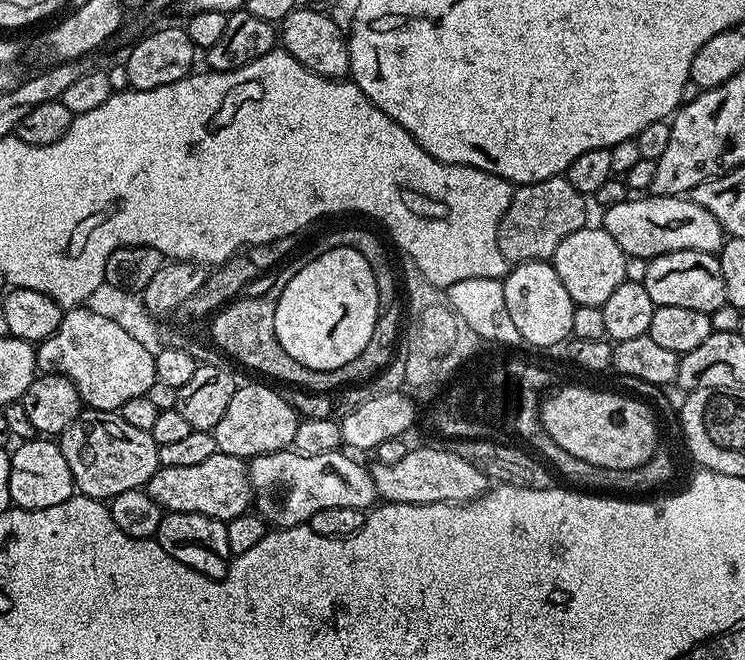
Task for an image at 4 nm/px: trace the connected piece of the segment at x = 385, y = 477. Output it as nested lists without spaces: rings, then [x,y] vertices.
[[[447,447],[415,448],[398,462],[373,463],[370,471],[374,478],[377,497],[389,504],[462,504],[483,496],[490,481],[483,470],[475,468],[466,458],[458,458]]]

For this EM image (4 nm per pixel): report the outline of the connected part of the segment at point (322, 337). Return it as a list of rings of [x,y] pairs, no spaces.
[[[329,247],[327,251],[314,257],[309,264],[302,265],[288,281],[283,281],[274,310],[274,334],[278,342],[282,342],[282,350],[286,350],[294,362],[310,366],[310,370],[338,370],[338,366],[346,366],[346,362],[358,358],[366,342],[370,342],[370,334],[374,334],[380,313],[378,286],[374,282],[370,262],[366,262],[366,258],[353,248]]]

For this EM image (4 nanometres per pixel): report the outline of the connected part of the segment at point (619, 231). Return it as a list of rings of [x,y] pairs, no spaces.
[[[651,194],[641,195],[636,200],[620,200],[617,204],[612,204],[604,212],[602,227],[608,231],[610,238],[622,246],[625,256],[638,260],[649,261],[653,256],[661,256],[667,252],[677,252],[678,250],[698,250],[699,252],[719,253],[725,242],[726,233],[720,227],[720,223],[702,206],[698,206],[690,198],[679,196],[653,196]]]

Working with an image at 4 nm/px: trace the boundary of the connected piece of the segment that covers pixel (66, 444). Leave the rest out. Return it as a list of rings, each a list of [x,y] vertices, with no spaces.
[[[97,408],[81,411],[80,416],[74,418],[74,422],[70,422],[70,426],[66,426],[66,430],[60,433],[58,443],[70,465],[70,474],[74,474],[76,492],[95,500],[110,502],[118,494],[126,494],[126,490],[143,489],[148,479],[161,468],[160,445],[156,444],[150,432],[128,425],[119,411],[103,412]]]

